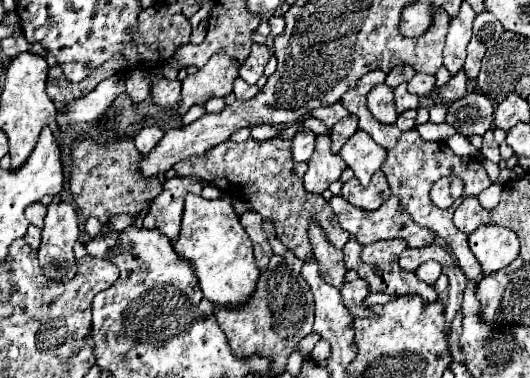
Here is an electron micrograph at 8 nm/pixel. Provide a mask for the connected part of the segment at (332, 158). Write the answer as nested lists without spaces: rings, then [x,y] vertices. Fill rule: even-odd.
[[[316,136],[314,154],[308,160],[308,170],[304,174],[304,188],[308,192],[322,194],[330,182],[338,180],[346,168],[340,154],[330,150],[330,136]]]

